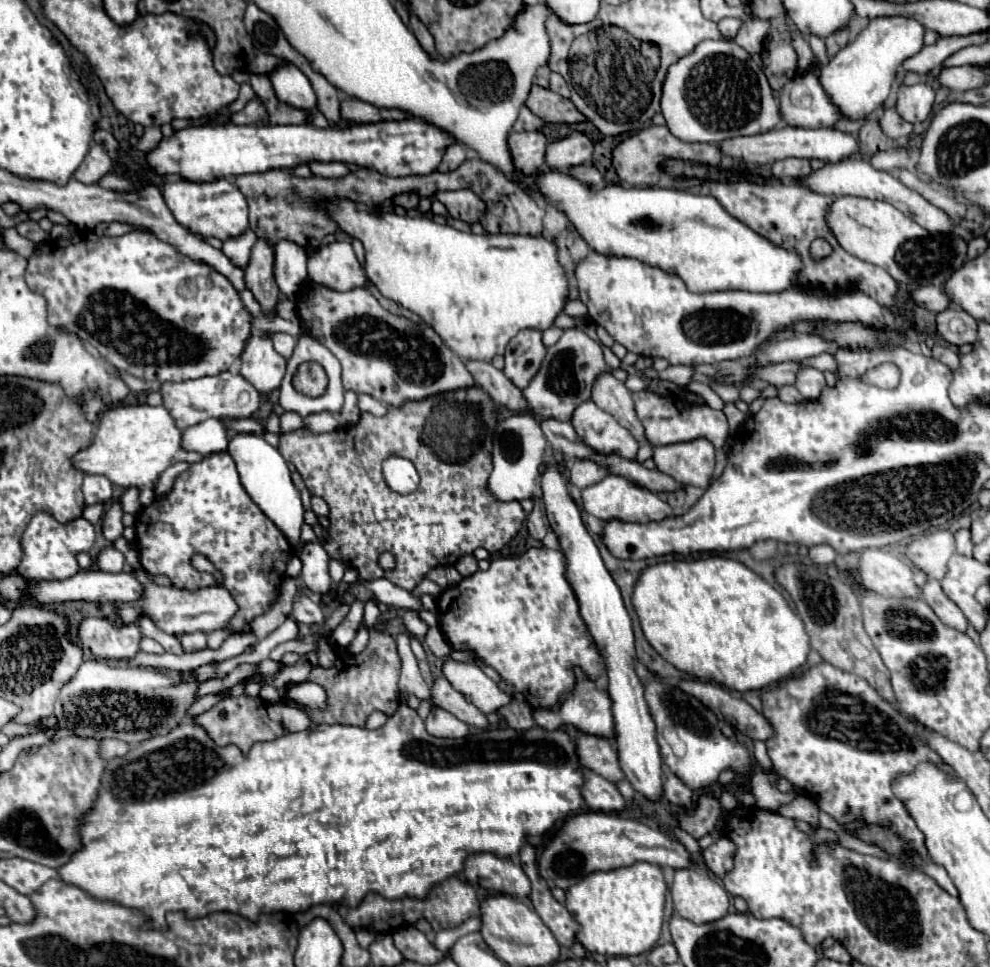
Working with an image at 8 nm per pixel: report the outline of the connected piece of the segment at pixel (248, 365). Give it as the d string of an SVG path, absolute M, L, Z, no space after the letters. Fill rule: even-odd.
M267 335L251 337L247 341L247 347L241 355L243 367L241 375L261 393L279 389L283 381L283 373L287 369L287 359L279 357L275 353L273 343Z

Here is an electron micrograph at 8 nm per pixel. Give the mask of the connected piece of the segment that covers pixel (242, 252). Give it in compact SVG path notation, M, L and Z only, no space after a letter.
M247 229L243 235L223 241L223 253L225 253L235 265L245 267L247 261L249 261L249 253L251 253L251 247L255 245L255 241L257 241L257 235L255 235L251 229Z

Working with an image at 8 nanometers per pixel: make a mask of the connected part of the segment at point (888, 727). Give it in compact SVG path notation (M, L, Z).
M821 663L809 669L805 677L791 679L777 691L763 693L761 701L763 715L773 727L773 735L765 743L777 777L787 779L791 785L801 789L809 799L817 803L819 809L829 813L845 833L849 833L849 825L855 821L867 825L883 825L907 841L907 845L919 857L929 857L923 833L917 829L915 819L907 813L903 801L899 801L899 797L893 793L893 781L903 773L911 773L911 769L923 761L939 765L939 769L951 777L955 777L955 771L945 761L939 761L939 753L927 749L927 741L923 741L923 733L919 733L917 723L901 715L895 705L881 697L877 689L871 687L863 677L841 671L829 663Z

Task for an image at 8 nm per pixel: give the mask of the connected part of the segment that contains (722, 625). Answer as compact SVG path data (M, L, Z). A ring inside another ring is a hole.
M707 557L647 567L633 591L645 639L679 671L735 691L763 689L801 667L811 651L801 617L763 577L739 561Z

